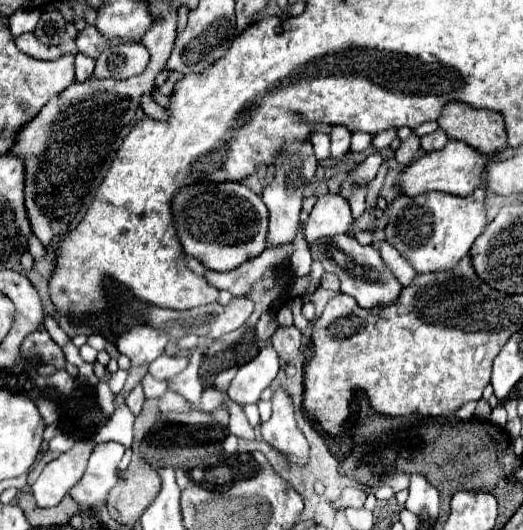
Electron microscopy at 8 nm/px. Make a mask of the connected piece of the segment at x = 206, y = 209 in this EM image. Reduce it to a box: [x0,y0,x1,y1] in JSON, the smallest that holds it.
[174,183,268,271]

